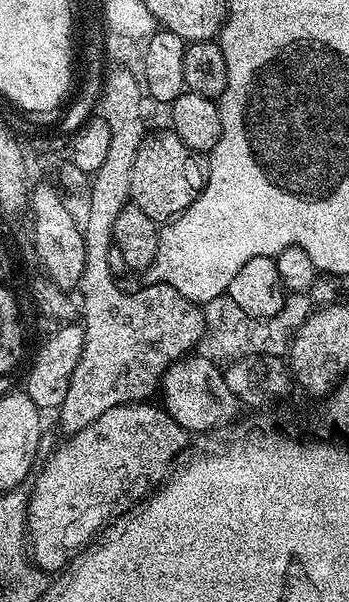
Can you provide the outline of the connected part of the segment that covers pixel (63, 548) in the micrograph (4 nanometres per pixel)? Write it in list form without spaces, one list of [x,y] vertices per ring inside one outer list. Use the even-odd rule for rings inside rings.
[[[151,401],[126,403],[117,405],[117,409],[109,409],[109,413],[101,413],[97,421],[89,421],[85,429],[64,438],[64,443],[44,461],[43,468],[41,463],[34,472],[27,501],[26,538],[29,540],[30,558],[40,571],[62,572],[76,554],[82,552],[108,524],[126,516],[168,478],[172,470],[171,462],[182,453],[189,435],[181,425],[177,425],[177,421],[173,421],[169,412],[153,404]]]

